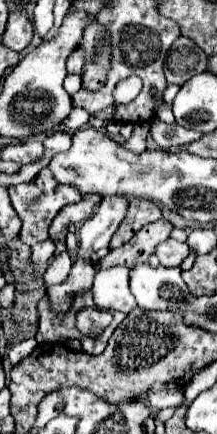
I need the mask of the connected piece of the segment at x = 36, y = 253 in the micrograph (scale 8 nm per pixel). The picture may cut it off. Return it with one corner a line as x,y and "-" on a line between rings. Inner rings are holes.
48,239
44,243
36,243
32,245
32,255
30,255
30,263
34,269
44,267
46,263
50,263
50,259
54,257
54,243

